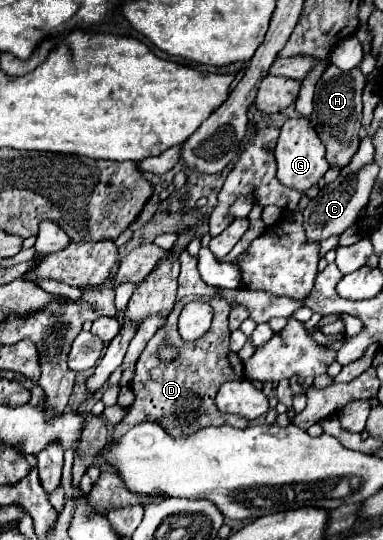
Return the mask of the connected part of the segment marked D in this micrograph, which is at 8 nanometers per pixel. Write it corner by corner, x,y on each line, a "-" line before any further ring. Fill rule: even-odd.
186,296
174,304
172,314
168,316
166,324
162,328
158,328
158,332
150,338
150,342
146,344
144,352
140,354
140,358
136,362
136,374
134,374
134,380
130,382
130,388
134,392
134,402
128,406
128,414
124,416
124,420
114,426
112,442
120,440
122,434
126,434
130,420
136,420
134,424
140,424
144,420
156,422
160,426
162,424
180,424
180,428
178,428
180,434
192,434
206,426
222,426
222,424
232,424
236,428
248,426
248,422
244,418
238,418
238,416
234,418
234,416
222,414
214,402
216,392
224,382
244,378
244,362
240,360
240,356
236,352
230,350
230,344
228,344
230,342
228,314
230,314
230,304
226,304
226,300
214,300
214,298
206,298
206,296
-
190,300
202,300
214,308
214,320
212,320
210,330
196,342
184,342
178,336
178,328
176,328
178,314
180,314
182,306
-
162,344
174,346
178,350
178,356
174,360
164,362
160,358

